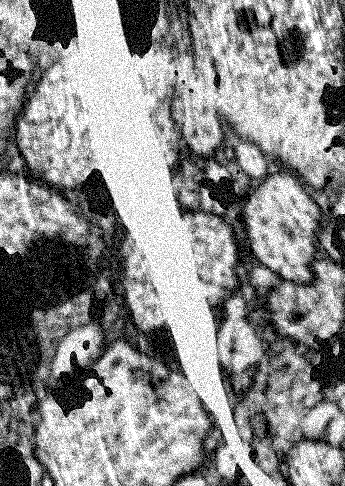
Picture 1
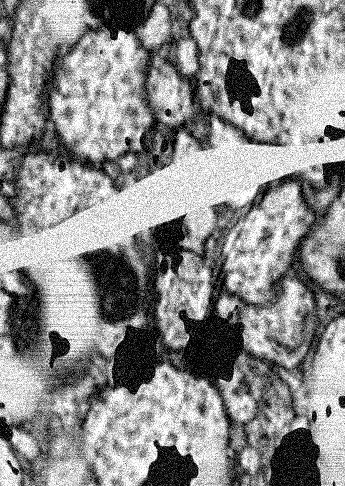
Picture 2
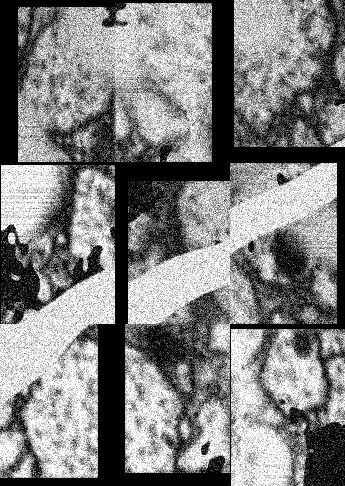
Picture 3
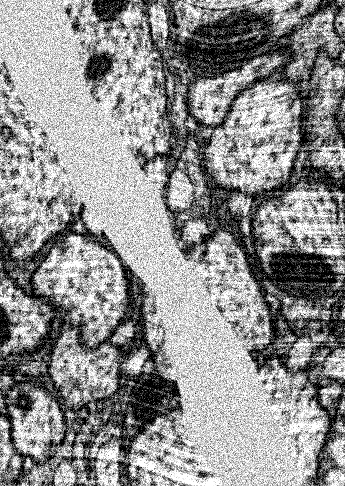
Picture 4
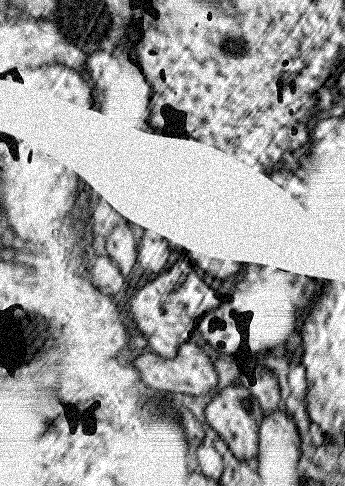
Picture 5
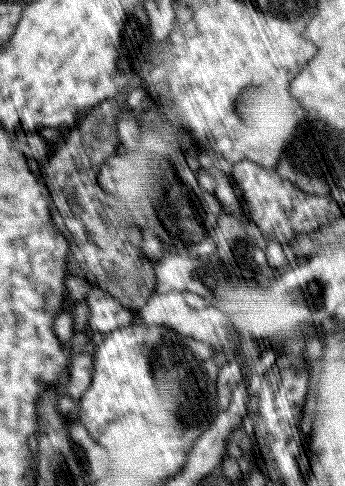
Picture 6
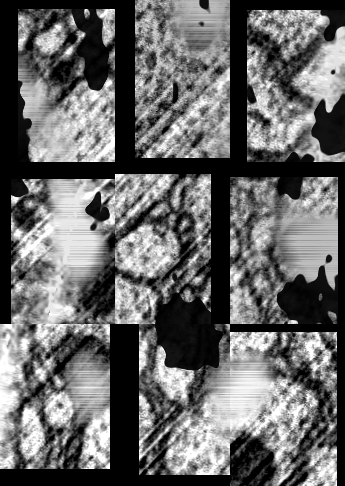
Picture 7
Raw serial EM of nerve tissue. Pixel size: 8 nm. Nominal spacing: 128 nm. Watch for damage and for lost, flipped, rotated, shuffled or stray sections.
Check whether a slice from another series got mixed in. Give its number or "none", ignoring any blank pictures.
6

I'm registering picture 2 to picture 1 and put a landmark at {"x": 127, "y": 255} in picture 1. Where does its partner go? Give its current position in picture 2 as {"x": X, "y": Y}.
{"x": 162, "y": 279}

